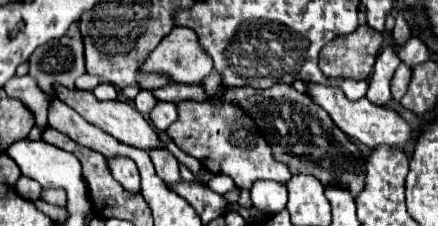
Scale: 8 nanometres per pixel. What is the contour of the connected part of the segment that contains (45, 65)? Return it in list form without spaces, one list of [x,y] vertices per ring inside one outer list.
[[[72,24],[68,28],[68,32],[64,34],[64,38],[36,48],[34,54],[30,56],[30,76],[36,78],[40,88],[50,96],[54,96],[52,82],[60,82],[64,86],[74,88],[74,80],[78,76],[82,76],[84,72],[86,72],[86,68],[84,68],[84,46],[82,46],[82,34],[78,30],[78,24]]]

